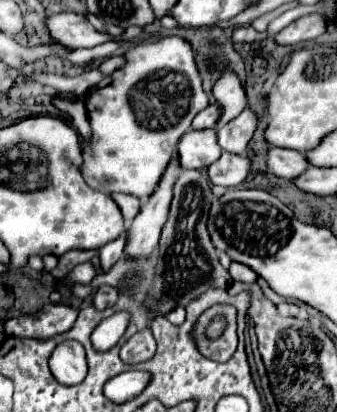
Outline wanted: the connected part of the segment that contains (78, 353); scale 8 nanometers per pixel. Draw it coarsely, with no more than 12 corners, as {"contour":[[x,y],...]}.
{"contour":[[60,342],[48,366],[59,383],[79,384],[88,369],[82,344]]}

